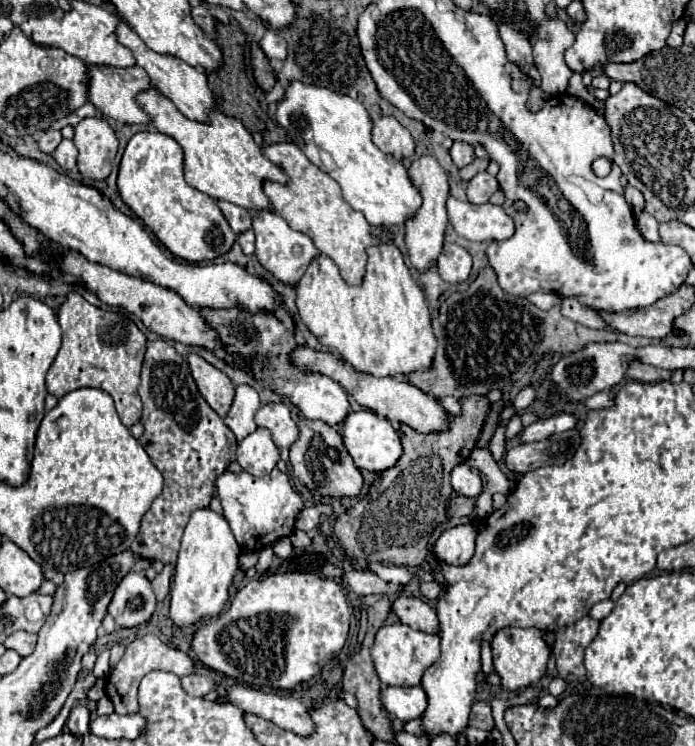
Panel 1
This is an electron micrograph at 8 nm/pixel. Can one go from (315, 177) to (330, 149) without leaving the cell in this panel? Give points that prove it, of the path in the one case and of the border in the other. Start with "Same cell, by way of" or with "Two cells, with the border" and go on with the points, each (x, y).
Two cells, with the border (290, 140), (300, 147), (304, 155), (316, 167), (320, 167), (324, 173), (328, 173), (340, 185), (344, 201), (351, 205), (352, 209), (359, 211)

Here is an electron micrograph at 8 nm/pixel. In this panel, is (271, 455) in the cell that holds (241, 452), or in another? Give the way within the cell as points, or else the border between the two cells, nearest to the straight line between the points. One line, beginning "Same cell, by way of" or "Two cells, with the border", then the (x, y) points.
Same cell, by way of (257, 440)

